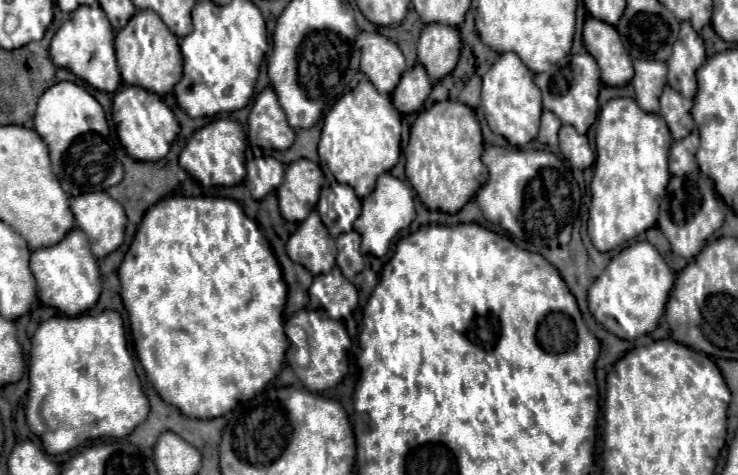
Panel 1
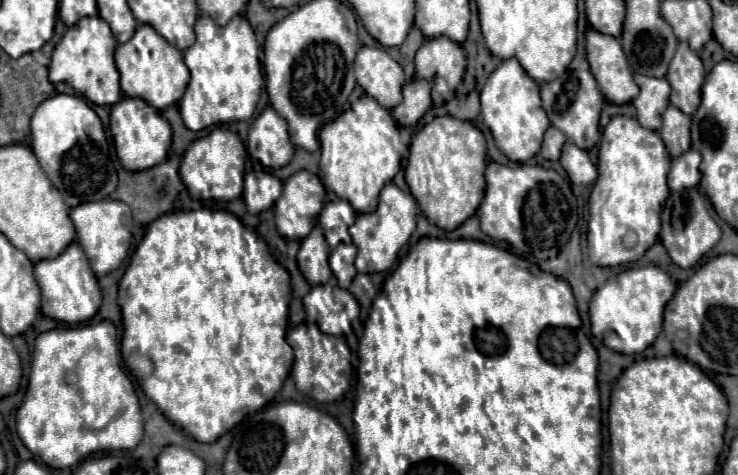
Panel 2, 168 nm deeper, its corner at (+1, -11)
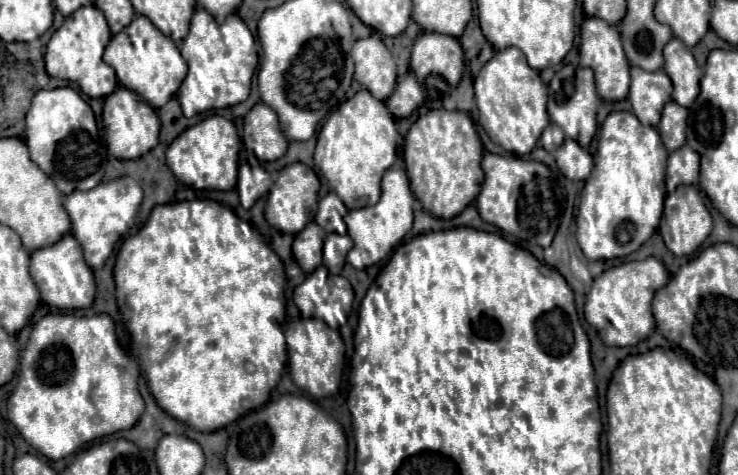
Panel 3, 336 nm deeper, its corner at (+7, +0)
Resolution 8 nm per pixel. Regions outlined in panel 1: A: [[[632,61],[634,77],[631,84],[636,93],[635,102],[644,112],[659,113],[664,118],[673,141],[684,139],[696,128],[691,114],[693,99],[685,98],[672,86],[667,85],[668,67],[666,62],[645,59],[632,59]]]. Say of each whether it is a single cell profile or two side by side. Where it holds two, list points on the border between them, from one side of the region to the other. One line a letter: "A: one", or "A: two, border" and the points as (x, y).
A: two, border (666, 85), (662, 88), (658, 100), (659, 112)

